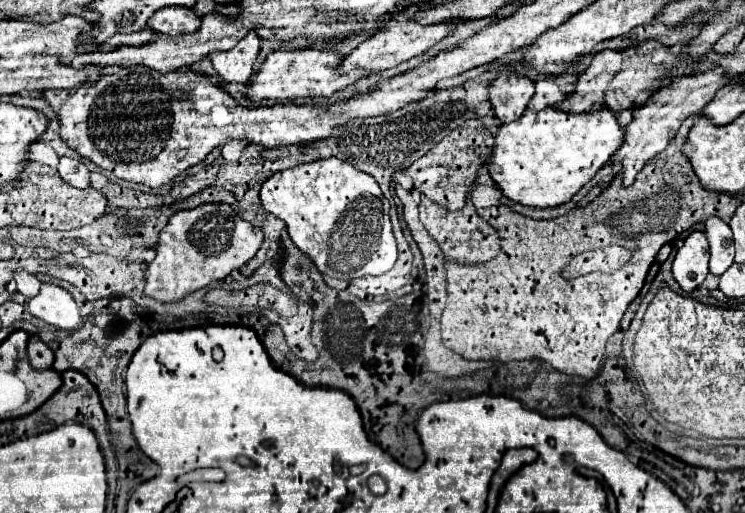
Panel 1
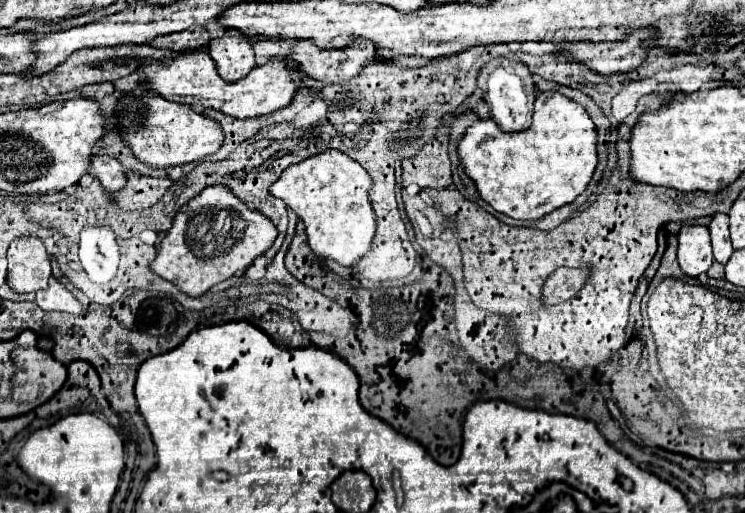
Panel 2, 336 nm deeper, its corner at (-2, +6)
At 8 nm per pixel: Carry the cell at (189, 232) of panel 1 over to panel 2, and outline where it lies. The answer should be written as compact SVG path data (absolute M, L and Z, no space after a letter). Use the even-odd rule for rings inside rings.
M208 185L176 213L174 225L164 235L160 251L152 261L150 269L154 269L154 273L158 273L162 279L174 283L186 295L202 297L212 285L218 285L232 275L244 275L244 271L252 265L252 261L264 255L272 247L276 237L278 237L278 229L268 217L264 217L256 209L250 209L226 185Z

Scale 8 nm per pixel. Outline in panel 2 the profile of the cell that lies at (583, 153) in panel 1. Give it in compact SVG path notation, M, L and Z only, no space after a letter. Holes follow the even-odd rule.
M546 91L536 97L534 121L528 129L506 133L492 119L478 119L460 139L458 157L480 197L498 213L536 221L572 203L586 189L598 163L596 139L598 133L584 107L560 93Z

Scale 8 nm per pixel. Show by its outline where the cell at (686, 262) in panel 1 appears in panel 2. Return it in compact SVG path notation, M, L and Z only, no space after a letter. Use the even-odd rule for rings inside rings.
M684 223L678 233L678 263L688 277L706 273L714 261L708 227Z

